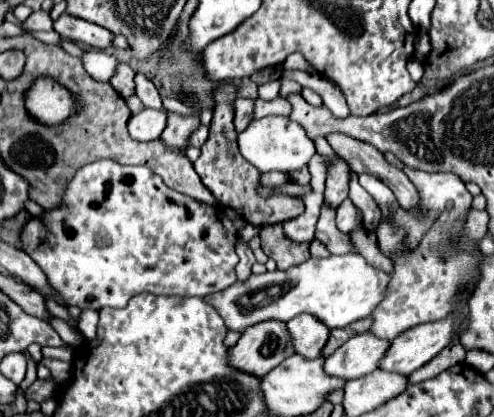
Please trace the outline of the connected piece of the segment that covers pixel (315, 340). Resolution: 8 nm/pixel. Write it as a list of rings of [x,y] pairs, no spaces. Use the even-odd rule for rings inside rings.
[[[304,314],[296,316],[286,324],[290,336],[292,336],[292,348],[296,348],[296,354],[316,360],[316,356],[322,356],[322,348],[328,340],[330,330],[318,322],[314,316]]]

